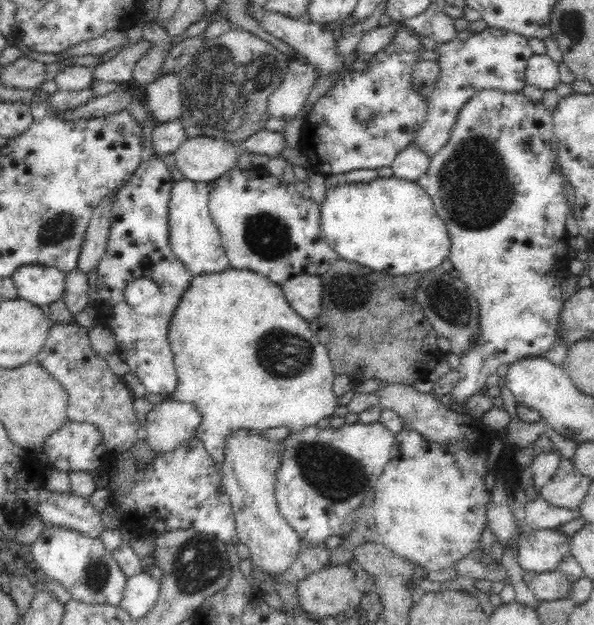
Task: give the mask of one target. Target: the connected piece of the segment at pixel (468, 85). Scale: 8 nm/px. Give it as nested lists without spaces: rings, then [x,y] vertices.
[[[490,26],[473,34],[467,41],[459,41],[456,38],[448,43],[439,44],[436,50],[439,52],[436,61],[440,65],[440,74],[435,89],[429,97],[426,97],[427,121],[423,121],[414,139],[414,144],[429,157],[433,157],[447,143],[457,115],[462,109],[461,105],[474,93],[481,89],[521,92],[521,88],[527,82],[525,73],[527,61],[534,55],[526,37]]]

